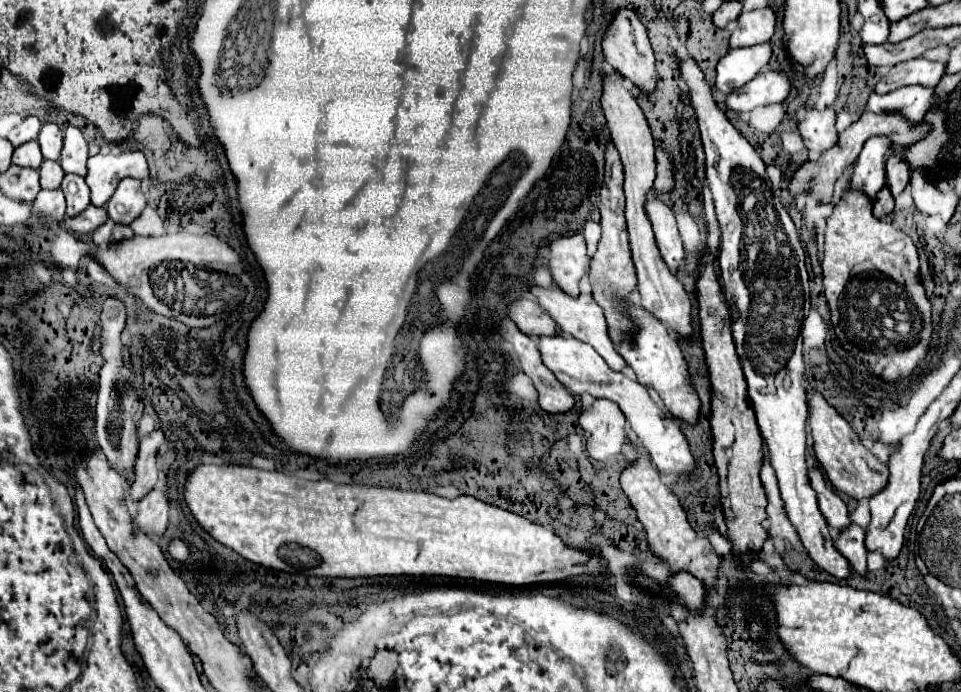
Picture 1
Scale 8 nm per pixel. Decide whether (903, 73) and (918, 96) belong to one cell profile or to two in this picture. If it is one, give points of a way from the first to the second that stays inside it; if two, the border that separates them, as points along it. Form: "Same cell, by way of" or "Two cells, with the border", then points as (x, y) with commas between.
Two cells, with the border (874, 92), (878, 93), (879, 95), (885, 95), (885, 93), (891, 93), (891, 91), (896, 91), (901, 87), (921, 86), (934, 88)

